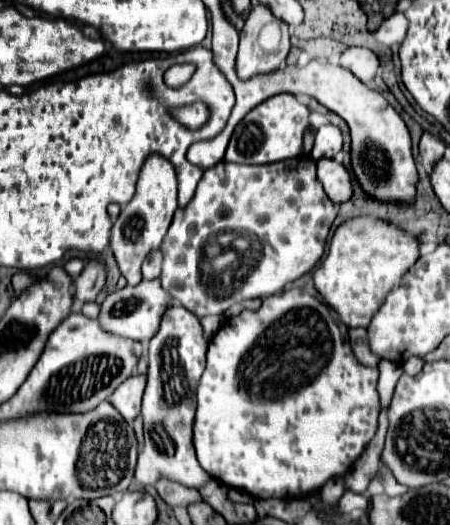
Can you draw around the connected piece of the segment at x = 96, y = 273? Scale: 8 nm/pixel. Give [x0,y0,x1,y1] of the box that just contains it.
[74,260,106,302]

